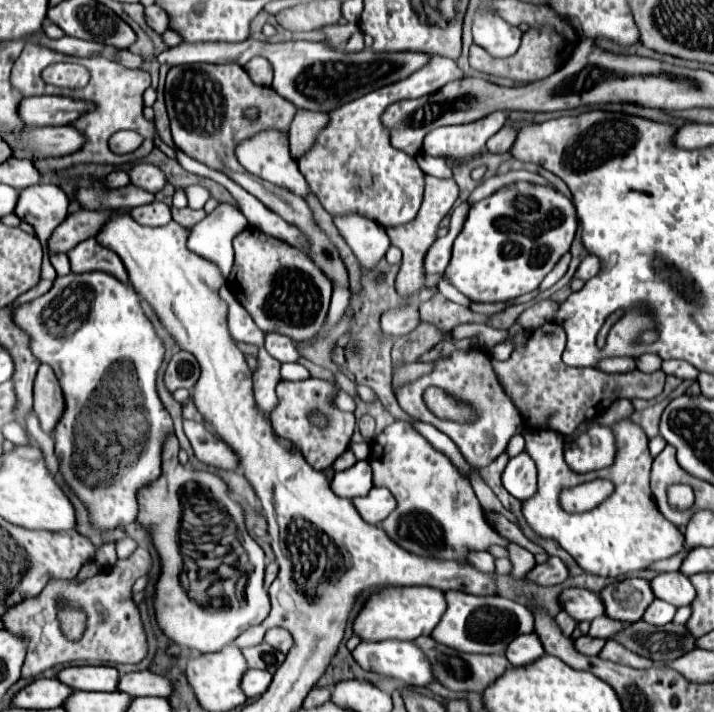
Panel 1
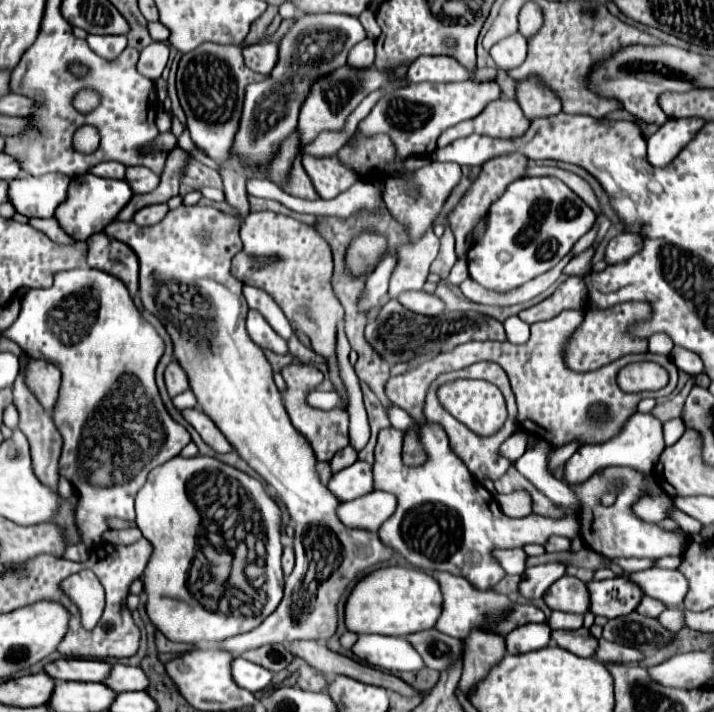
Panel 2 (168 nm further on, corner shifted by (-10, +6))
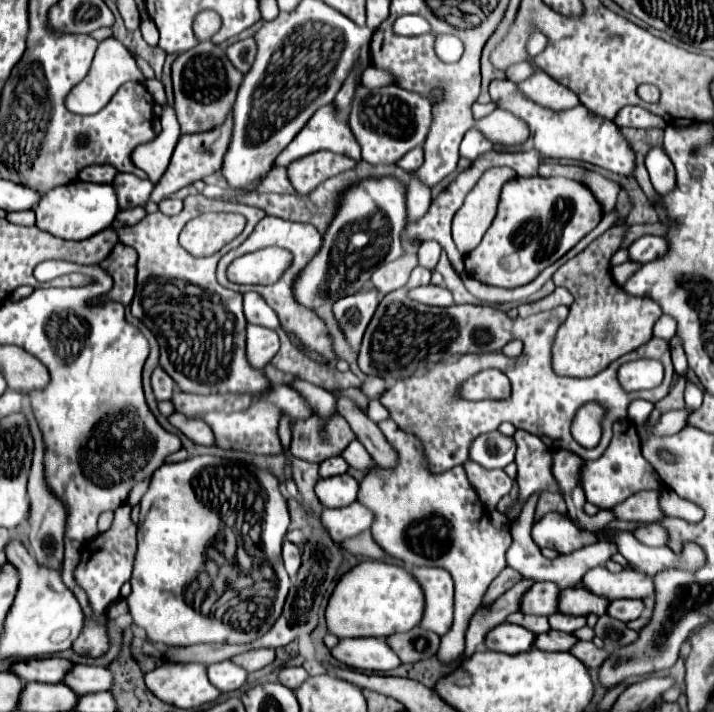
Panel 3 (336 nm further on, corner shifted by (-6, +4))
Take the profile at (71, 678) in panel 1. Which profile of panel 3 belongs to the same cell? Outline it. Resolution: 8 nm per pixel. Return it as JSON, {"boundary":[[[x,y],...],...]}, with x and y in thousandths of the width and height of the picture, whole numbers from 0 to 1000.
{"boundary":[[[66,923],[66,926],[35,926],[15,934],[15,945],[21,945],[32,956],[55,956],[55,959],[85,959],[91,945],[102,931],[94,926]]]}

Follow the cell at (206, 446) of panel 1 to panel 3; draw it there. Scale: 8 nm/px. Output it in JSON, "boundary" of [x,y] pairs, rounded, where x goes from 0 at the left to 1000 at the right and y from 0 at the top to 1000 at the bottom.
{"boundary":[[[239,580],[234,588],[242,600],[248,600],[268,619],[273,619],[279,625],[301,625],[301,614],[296,608],[296,600],[287,591],[273,588],[273,586],[259,586],[254,580]]]}

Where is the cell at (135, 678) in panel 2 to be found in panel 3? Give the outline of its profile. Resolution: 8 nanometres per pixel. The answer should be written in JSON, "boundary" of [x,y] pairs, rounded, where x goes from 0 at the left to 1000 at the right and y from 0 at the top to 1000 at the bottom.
{"boundary":[[[105,934],[99,937],[99,948],[94,948],[88,959],[94,959],[94,965],[99,965],[108,976],[122,976],[133,971],[153,971],[158,962],[158,951],[150,937]]]}

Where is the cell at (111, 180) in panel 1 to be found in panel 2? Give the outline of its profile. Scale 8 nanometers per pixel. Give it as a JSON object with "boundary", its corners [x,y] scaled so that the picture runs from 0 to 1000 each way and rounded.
{"boundary":[[[150,226],[150,229],[139,229],[127,237],[130,246],[136,249],[155,249],[155,251],[175,251],[175,232],[161,229],[161,226]]]}

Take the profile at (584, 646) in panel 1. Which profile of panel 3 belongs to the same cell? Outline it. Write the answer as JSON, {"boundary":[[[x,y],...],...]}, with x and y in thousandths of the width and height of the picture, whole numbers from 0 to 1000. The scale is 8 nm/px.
{"boundary":[[[766,886],[749,892],[749,909],[758,914],[797,914],[808,897],[800,889],[789,886]]]}

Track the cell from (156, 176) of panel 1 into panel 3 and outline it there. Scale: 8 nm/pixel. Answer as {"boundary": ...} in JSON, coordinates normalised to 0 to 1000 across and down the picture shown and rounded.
{"boundary":[[[164,243],[155,260],[161,263],[164,285],[169,294],[203,288],[214,268],[214,257],[209,251],[195,251],[186,243]]]}

